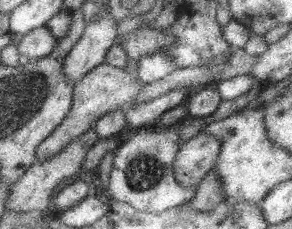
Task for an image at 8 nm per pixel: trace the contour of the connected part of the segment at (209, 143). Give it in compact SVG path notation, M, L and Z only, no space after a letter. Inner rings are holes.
M199 132L195 137L179 146L173 162L177 184L193 188L212 170L217 154L221 150L221 140L207 137Z

